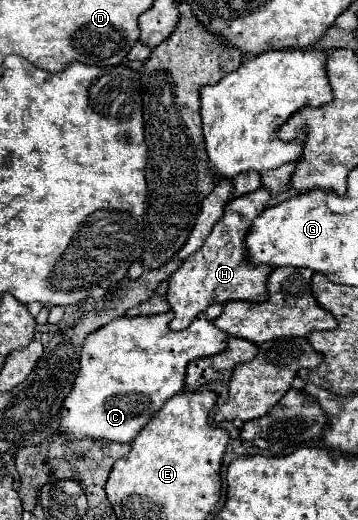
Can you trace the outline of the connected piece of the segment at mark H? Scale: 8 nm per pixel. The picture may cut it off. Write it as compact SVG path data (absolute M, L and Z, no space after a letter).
M266 188L230 200L224 208L224 216L214 224L204 246L196 250L192 256L188 256L184 264L168 278L170 286L166 300L174 312L174 318L170 322L172 330L188 328L190 322L210 304L216 302L224 304L230 300L260 302L268 298L266 280L268 274L272 272L272 266L252 266L246 258L246 246L244 246L244 238L252 226L252 220L264 212L268 200L270 192Z

